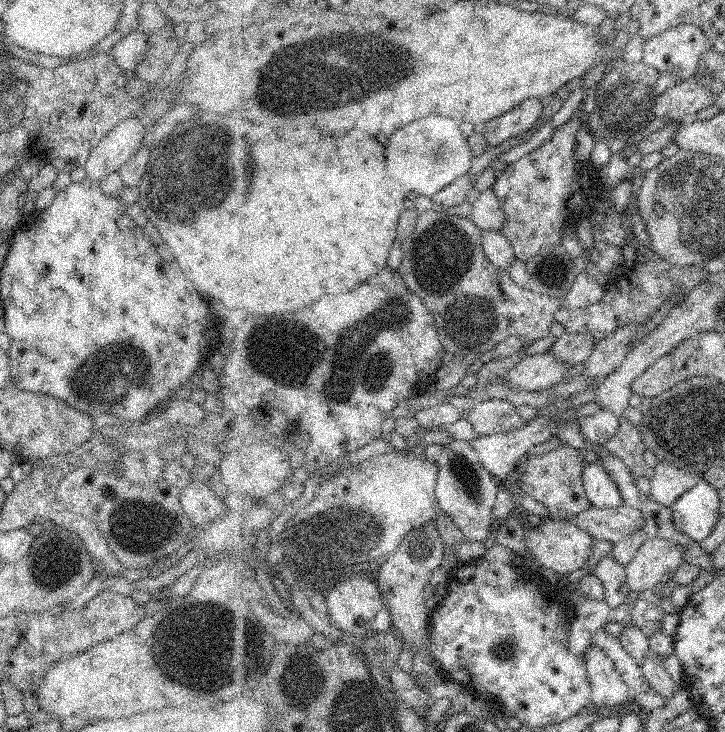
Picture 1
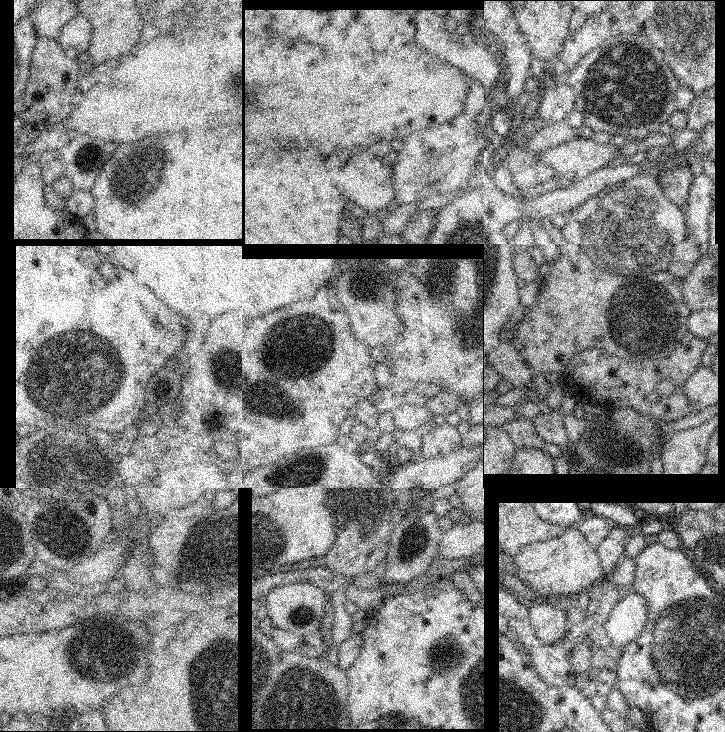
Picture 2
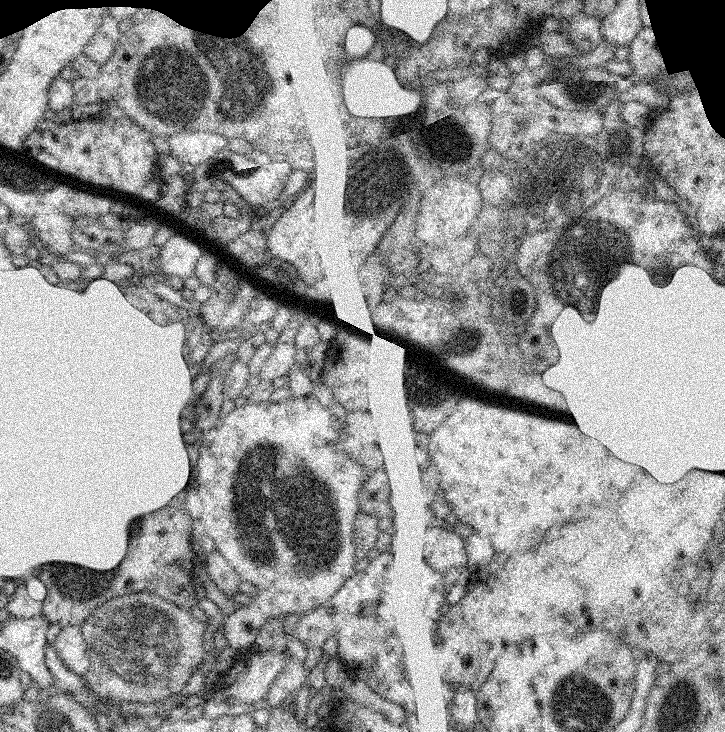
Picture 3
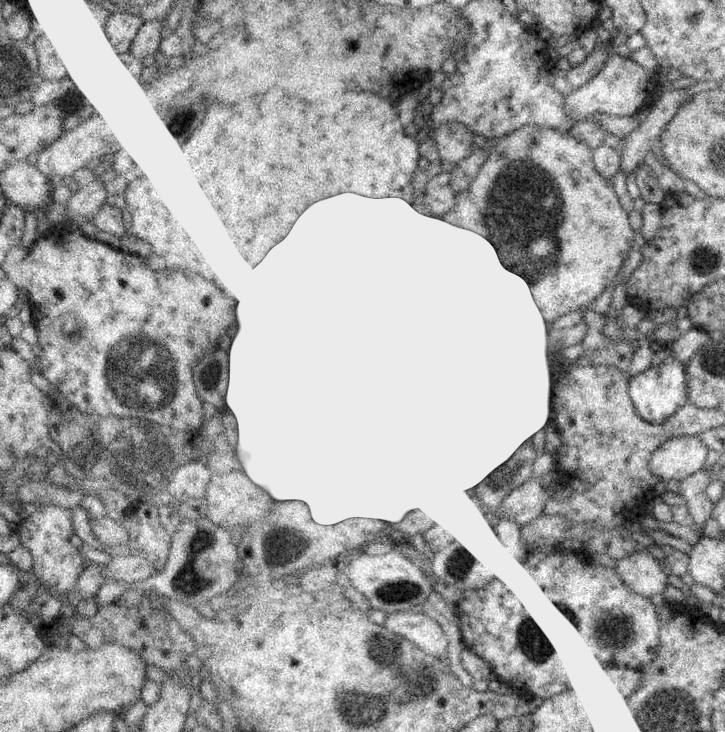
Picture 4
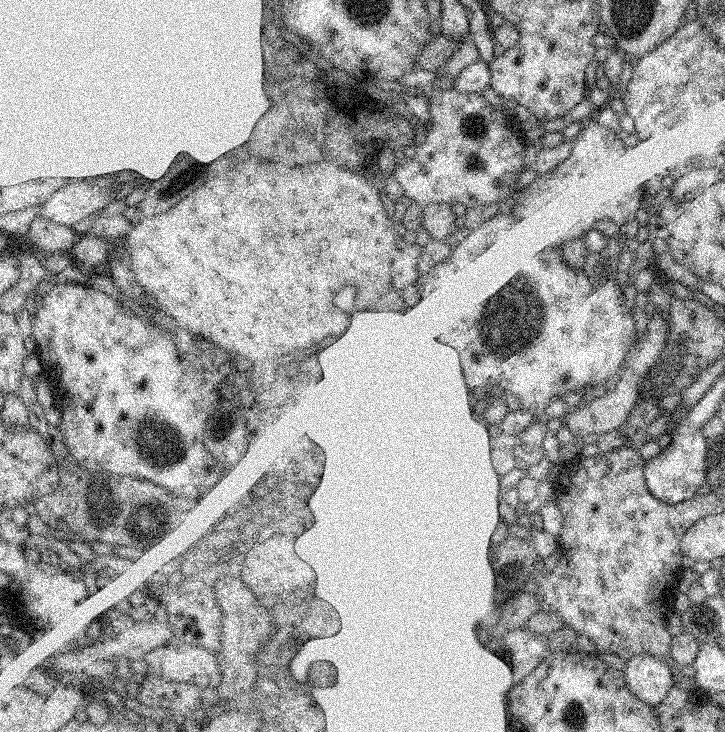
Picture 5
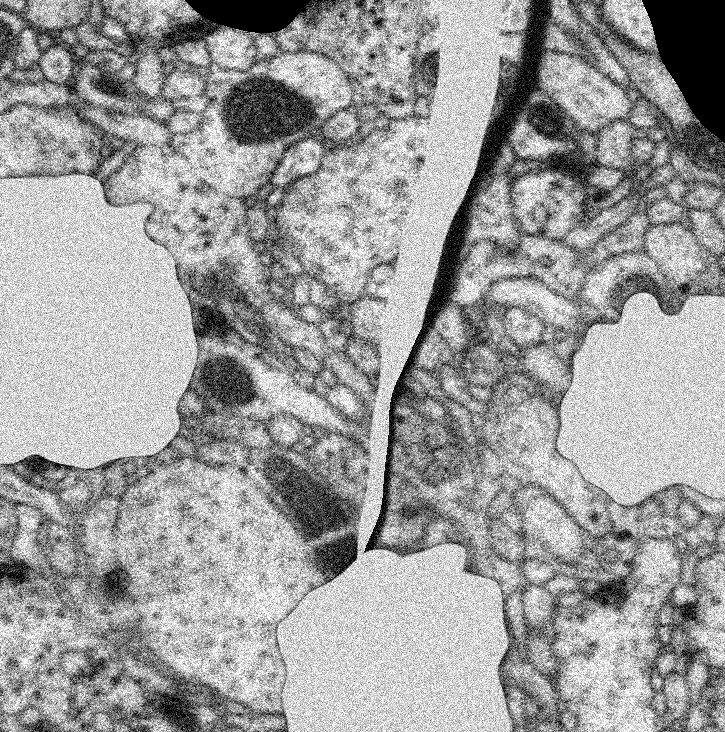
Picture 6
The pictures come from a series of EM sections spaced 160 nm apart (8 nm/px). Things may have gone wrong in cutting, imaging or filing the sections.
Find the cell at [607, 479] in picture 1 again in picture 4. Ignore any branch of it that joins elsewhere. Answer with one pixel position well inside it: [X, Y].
[660, 393]

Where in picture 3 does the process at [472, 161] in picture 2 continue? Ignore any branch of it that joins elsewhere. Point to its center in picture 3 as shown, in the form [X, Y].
[371, 615]

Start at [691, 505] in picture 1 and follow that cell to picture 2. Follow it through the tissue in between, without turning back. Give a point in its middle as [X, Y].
[696, 677]

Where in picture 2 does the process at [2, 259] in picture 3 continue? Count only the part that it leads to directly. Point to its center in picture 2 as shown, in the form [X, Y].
[632, 615]

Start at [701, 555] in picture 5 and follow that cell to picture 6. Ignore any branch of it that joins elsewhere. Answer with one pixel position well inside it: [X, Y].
[254, 112]

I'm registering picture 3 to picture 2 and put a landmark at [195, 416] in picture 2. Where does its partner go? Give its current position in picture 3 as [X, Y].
[469, 296]

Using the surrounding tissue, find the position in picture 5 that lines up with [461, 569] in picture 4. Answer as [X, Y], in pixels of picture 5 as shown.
[512, 650]

